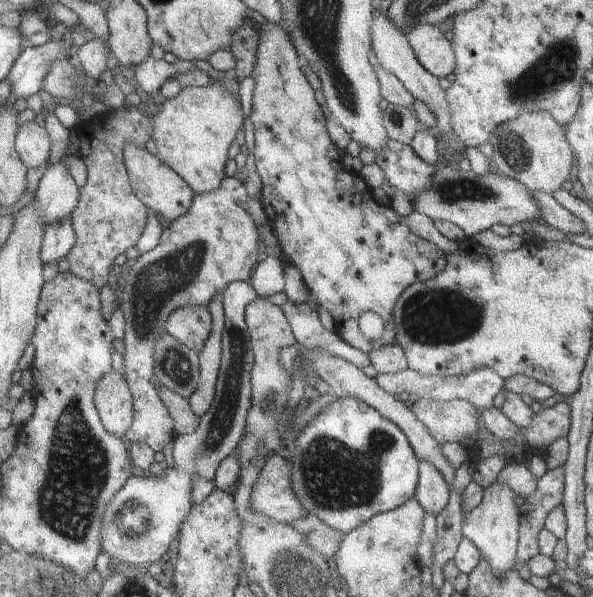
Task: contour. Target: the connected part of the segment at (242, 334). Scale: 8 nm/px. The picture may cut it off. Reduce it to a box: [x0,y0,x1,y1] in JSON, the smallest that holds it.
[102,281,258,568]

